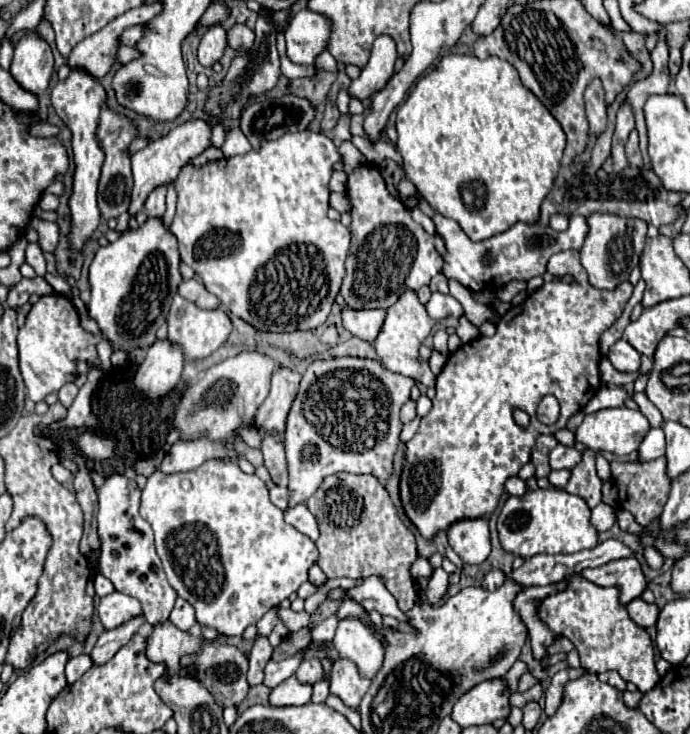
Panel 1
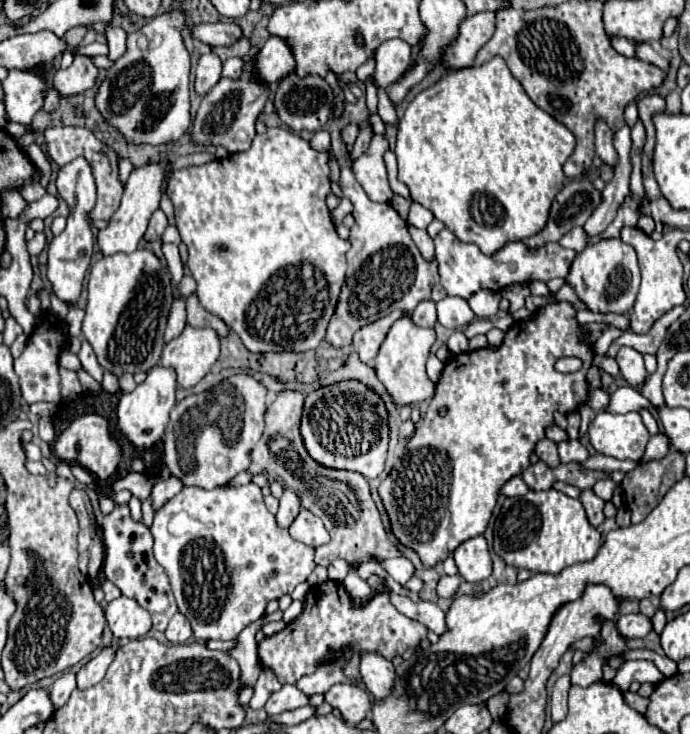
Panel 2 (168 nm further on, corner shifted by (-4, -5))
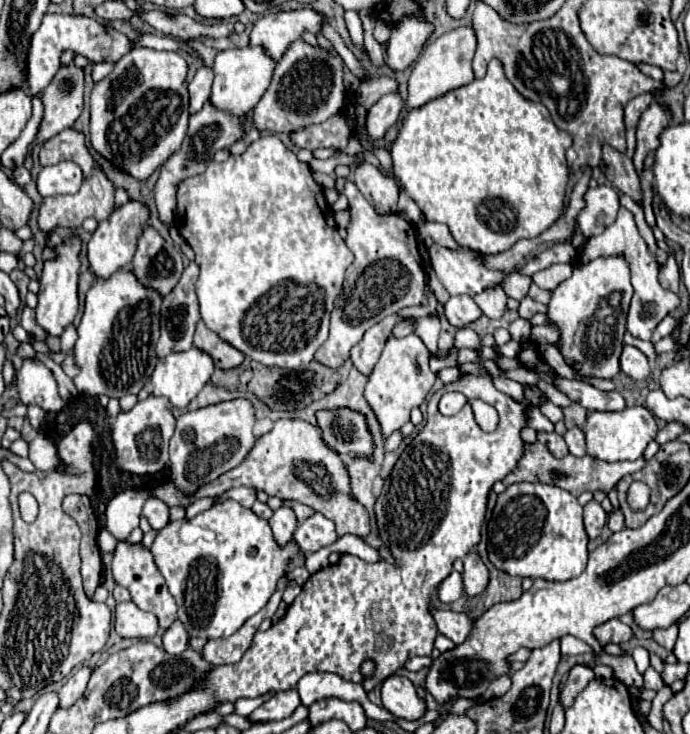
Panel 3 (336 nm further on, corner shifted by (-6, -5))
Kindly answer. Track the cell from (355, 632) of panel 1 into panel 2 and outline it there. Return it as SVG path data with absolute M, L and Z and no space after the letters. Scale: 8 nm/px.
M361 654L361 676L365 688L377 698L383 700L391 694L395 684L395 668L381 654Z

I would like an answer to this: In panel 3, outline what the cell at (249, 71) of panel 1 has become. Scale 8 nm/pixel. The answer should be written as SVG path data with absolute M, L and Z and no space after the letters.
M209 100L205 102L205 106L193 114L189 118L189 130L187 130L187 136L183 140L183 146L181 150L177 150L161 168L161 174L159 174L159 180L155 184L155 200L157 200L157 210L159 210L159 218L169 224L175 216L175 190L177 190L177 184L183 180L183 178L189 178L189 176L197 176L201 174L207 164L213 160L213 154L217 150L223 150L223 148L229 148L231 144L235 144L237 140L241 140L245 136L245 130L243 130L243 120L245 116L241 118L233 118L233 114L225 114L225 110L217 110L217 106L213 106Z

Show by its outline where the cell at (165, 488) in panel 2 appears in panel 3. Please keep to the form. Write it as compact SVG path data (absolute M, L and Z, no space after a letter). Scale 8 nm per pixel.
M157 496L147 498L141 514L147 516L151 528L163 528L169 522L169 506L165 506L165 502L161 502Z

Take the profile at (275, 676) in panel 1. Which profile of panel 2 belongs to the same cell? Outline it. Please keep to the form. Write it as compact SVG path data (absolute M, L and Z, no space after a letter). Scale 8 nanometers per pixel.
M263 670L261 672L261 676L259 676L259 680L255 682L255 686L253 686L253 698L251 698L251 702L249 702L249 708L253 708L253 710L259 710L259 708L263 708L265 706L265 702L269 700L269 696L273 694L273 692L277 692L281 688L281 684L279 684L279 680L275 678L275 674L271 674L271 670Z

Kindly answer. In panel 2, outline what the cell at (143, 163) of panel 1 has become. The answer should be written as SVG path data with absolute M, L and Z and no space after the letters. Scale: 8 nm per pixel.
M147 164L147 166L131 172L131 176L125 184L121 206L111 216L109 226L99 230L99 234L97 234L97 246L105 256L117 254L117 252L129 254L129 252L135 252L139 248L139 242L143 240L143 234L147 228L147 222L149 222L151 214L159 208L161 182L163 182L165 174L167 174L167 166L163 166L163 164Z

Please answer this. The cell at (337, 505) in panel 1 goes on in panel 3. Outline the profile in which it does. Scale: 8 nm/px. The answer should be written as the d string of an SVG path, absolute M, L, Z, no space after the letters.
M279 418L273 428L257 440L245 462L233 468L233 472L225 472L217 480L209 482L193 496L185 498L173 488L173 484L161 484L153 490L153 494L169 506L189 506L201 496L219 496L235 486L253 486L257 490L265 490L269 496L279 496L281 500L295 500L311 506L313 510L335 522L337 538L343 538L345 534L365 538L371 532L369 512L353 498L349 472L345 470L343 460L325 446L317 428L301 418Z

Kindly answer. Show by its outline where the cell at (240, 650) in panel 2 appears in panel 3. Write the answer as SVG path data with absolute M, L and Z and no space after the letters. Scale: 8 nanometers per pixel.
M281 578L277 592L273 594L273 598L267 602L265 608L261 608L253 618L249 618L249 622L245 622L245 626L241 626L241 630L237 630L237 634L231 634L229 638L217 638L217 640L209 640L207 646L203 648L203 656L205 660L209 660L213 666L221 666L221 664L235 664L243 658L245 650L249 650L253 634L259 630L261 622L265 618L273 618L277 612L277 606L281 602L281 594L283 594L283 586L285 586L285 578Z

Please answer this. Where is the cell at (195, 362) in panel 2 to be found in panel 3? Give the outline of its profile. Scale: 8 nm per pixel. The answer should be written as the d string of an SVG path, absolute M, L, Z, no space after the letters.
M195 346L181 354L167 354L159 358L151 376L153 394L167 396L173 406L185 408L209 382L213 370L213 358Z

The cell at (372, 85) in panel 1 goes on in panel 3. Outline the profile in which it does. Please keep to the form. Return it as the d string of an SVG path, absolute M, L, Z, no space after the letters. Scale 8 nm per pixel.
M405 18L391 32L391 38L385 48L385 64L395 72L411 66L421 54L423 44L431 32L433 26L429 22L421 22L417 18Z

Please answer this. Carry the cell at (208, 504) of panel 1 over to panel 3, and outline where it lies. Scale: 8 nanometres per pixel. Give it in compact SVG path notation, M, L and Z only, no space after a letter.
M223 500L197 514L195 518L171 520L161 528L151 546L157 568L167 580L169 592L177 600L179 620L185 624L189 636L199 638L227 638L237 632L245 620L257 614L269 598L275 594L279 580L297 566L305 566L305 554L297 542L289 540L285 546L279 546L273 538L271 526L267 520L253 514L251 508L243 508L237 500Z

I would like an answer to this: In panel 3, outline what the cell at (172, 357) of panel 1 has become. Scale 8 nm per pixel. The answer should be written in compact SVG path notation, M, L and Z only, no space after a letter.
M151 394L145 400L139 400L131 410L119 412L111 430L119 468L133 474L155 474L161 468L165 468L169 462L167 446L173 436L173 430L175 430L175 416L171 414L167 398L157 398Z

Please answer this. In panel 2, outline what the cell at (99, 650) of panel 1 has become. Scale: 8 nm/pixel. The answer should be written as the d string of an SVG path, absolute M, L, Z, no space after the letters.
M107 646L95 658L91 658L85 666L81 666L77 672L77 688L85 690L85 688L91 688L97 682L101 682L113 656L115 656L115 650L111 646Z

